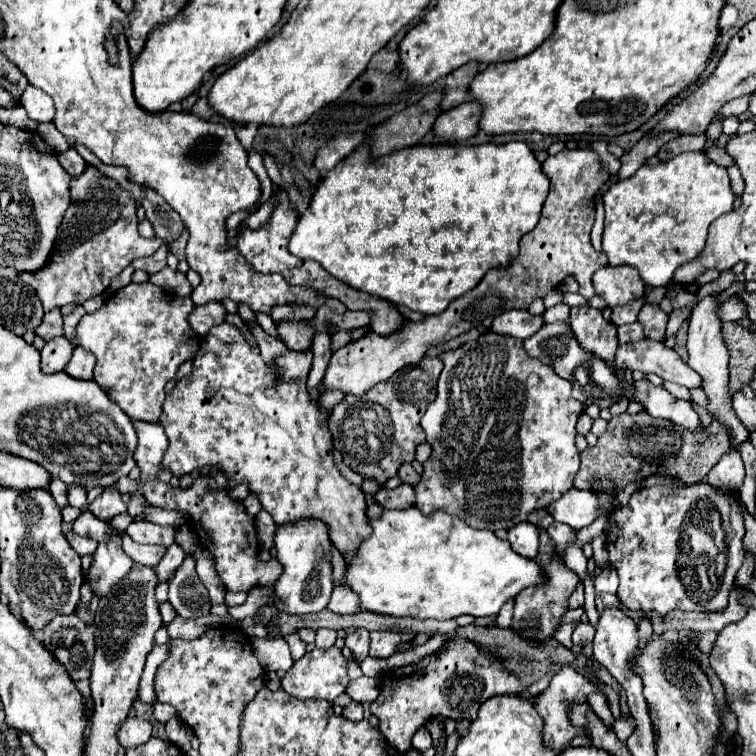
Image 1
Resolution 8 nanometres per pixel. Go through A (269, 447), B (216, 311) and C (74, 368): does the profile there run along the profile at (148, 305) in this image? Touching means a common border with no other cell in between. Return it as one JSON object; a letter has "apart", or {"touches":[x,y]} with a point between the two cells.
{"A":{"touches":[161,407]},"B":{"touches":[190,325]},"C":{"touches":[91,353]}}

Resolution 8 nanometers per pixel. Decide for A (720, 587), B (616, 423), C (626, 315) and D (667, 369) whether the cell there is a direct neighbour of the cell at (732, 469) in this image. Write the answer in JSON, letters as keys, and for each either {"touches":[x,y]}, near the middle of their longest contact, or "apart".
{"A":{"touches":[720,485]},"B":{"touches":[715,464]},"C":"apart","D":"apart"}

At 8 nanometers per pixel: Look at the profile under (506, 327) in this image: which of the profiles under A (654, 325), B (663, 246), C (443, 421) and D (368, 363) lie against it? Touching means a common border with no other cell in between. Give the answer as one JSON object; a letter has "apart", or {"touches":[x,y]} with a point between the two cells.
{"A":"apart","B":"apart","C":{"touches":[507,335]},"D":{"touches":[503,312]}}

